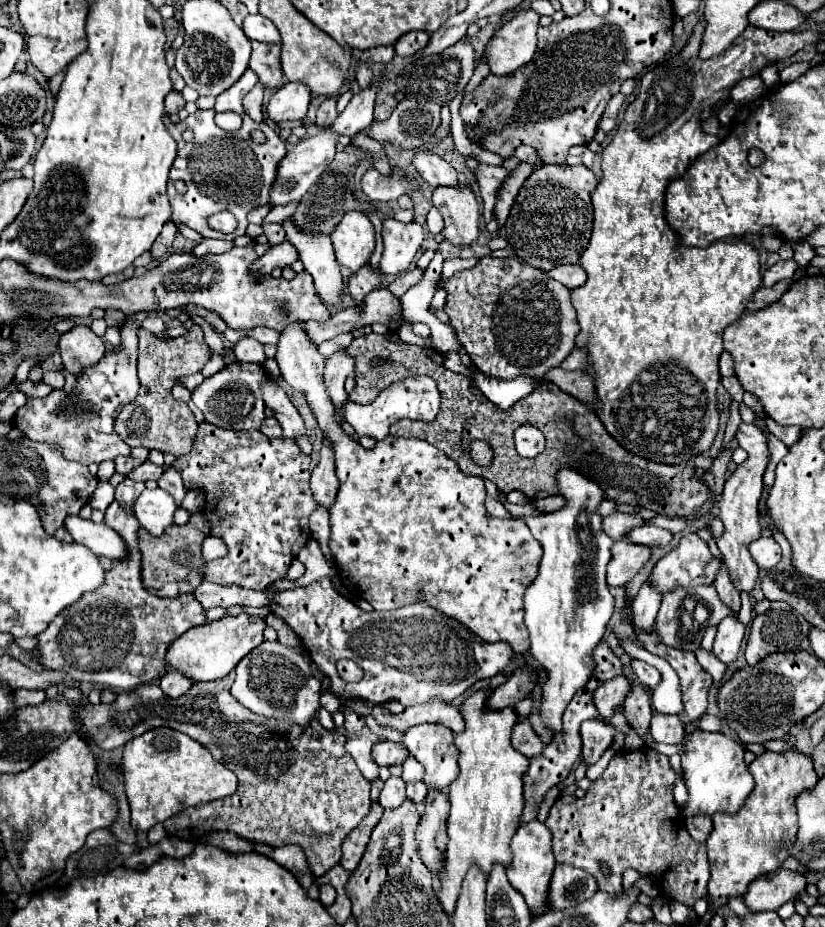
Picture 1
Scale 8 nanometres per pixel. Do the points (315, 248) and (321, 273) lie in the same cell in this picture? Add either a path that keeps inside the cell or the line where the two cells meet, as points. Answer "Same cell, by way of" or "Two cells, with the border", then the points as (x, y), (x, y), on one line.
Same cell, by way of (320, 261)

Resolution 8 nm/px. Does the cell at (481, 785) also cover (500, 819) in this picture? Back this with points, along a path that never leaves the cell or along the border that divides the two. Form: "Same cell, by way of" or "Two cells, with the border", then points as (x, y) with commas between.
Same cell, by way of (497, 796)

